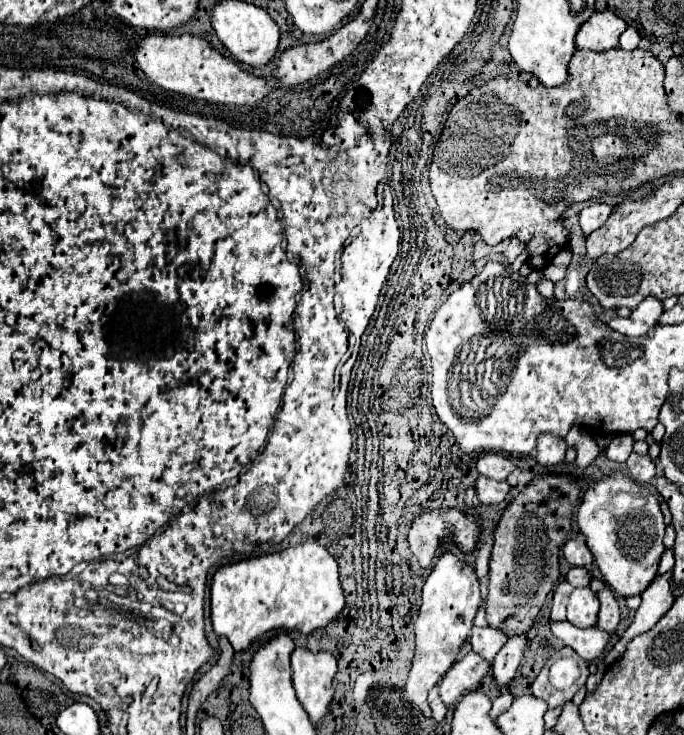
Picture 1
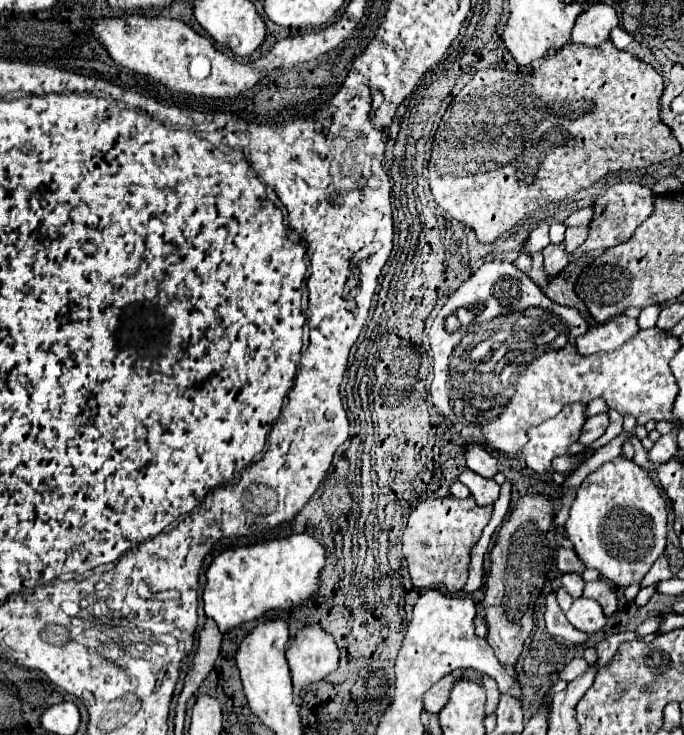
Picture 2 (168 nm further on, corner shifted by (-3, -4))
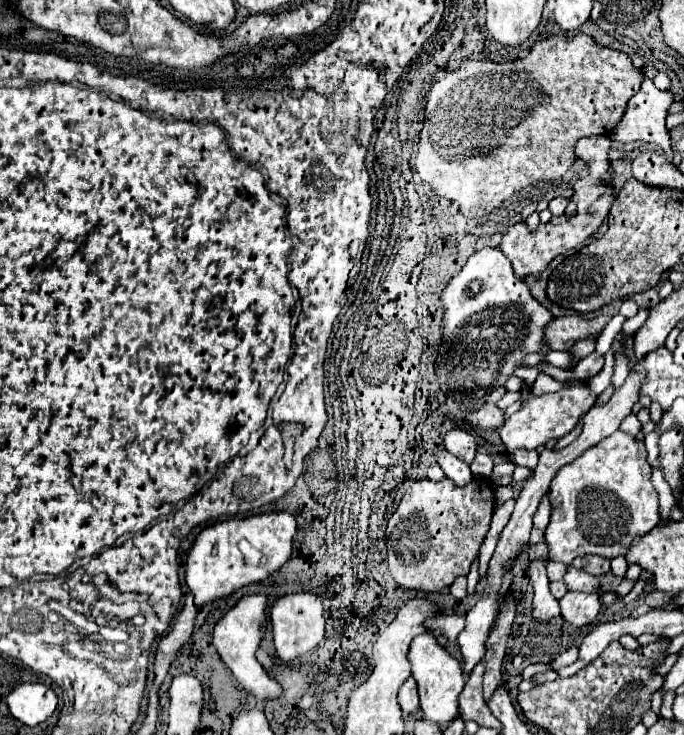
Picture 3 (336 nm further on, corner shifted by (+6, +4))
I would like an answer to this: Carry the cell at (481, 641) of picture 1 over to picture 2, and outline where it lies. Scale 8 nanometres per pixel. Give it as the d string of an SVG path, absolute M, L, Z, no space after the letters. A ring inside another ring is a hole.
M482 676L482 686L484 686L484 690L486 690L486 714L490 716L494 710L496 710L496 706L498 706L498 700L500 700L500 692L498 692L498 686L496 686L496 682L490 678L490 676Z

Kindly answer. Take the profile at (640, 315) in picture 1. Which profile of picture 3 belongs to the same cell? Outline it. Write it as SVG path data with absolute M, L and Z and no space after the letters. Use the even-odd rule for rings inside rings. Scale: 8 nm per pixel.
M561 316L555 318L547 330L547 342L553 350L569 350L575 342L591 336L599 336L611 316L595 316L595 318L583 318L583 316Z

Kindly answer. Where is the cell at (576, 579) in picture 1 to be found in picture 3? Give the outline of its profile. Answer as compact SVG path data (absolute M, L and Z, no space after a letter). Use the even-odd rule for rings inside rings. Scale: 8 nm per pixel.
M549 562L547 564L547 576L551 582L555 580L563 580L563 576L567 574L567 566L561 564L561 562Z

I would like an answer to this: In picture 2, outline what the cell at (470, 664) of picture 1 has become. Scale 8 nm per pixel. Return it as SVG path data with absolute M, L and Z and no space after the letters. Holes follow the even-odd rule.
M450 674L450 676L444 676L442 680L438 680L438 684L434 684L430 690L426 690L424 692L424 696L422 696L422 706L424 706L424 712L432 712L432 714L436 714L436 712L440 712L440 708L446 704L446 700L448 700L448 692L450 692L450 688L452 688L452 684L454 684L454 674Z

